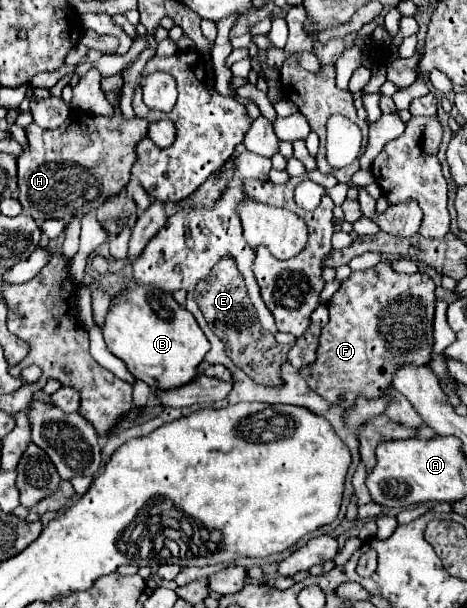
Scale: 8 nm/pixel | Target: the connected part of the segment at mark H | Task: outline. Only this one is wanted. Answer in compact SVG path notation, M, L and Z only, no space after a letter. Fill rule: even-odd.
M105 93L106 98L114 105L114 117L94 117L78 109L70 111L70 117L60 125L60 129L42 129L34 123L26 127L28 147L18 155L18 201L24 213L30 213L38 225L46 219L70 221L72 217L82 217L90 211L96 211L108 197L116 195L122 187L128 185L130 169L136 161L136 143L146 137L148 121L142 117L126 119L120 111L118 99L120 93Z

